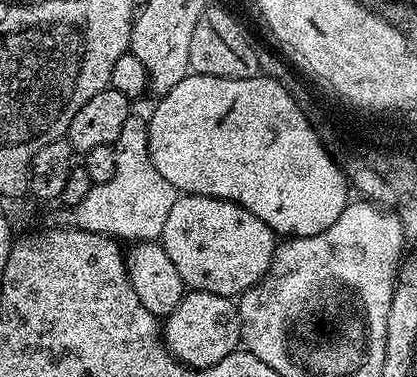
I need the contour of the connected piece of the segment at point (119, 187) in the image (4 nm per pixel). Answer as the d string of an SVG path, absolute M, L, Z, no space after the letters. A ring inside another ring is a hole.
M133 115L125 119L125 127L121 127L121 135L114 143L116 174L106 183L92 185L89 194L73 207L76 228L94 233L103 232L119 241L129 239L131 243L154 241L162 236L165 221L179 192L153 166L147 123L146 116Z

